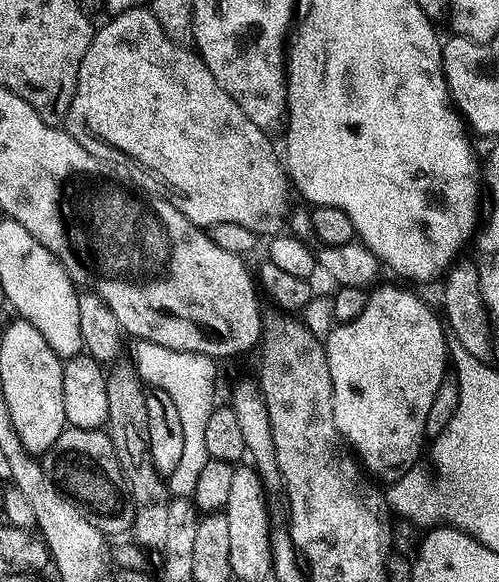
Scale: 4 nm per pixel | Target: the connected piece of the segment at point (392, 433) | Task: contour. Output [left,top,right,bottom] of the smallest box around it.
[323,284,450,483]

